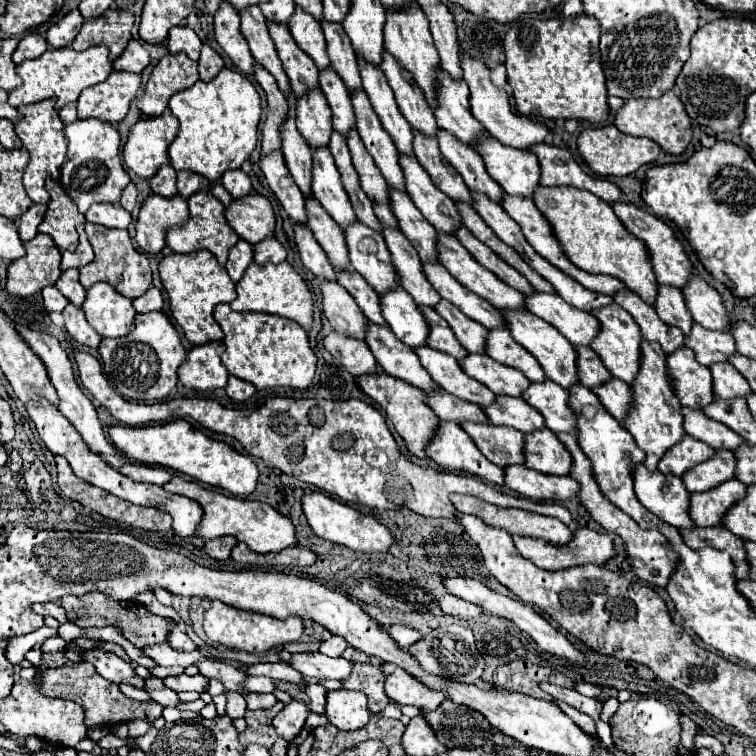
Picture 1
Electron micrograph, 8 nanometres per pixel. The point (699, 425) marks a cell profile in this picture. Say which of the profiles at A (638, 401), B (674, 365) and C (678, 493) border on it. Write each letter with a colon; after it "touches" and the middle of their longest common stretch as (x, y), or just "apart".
A: touches (682, 420)
B: touches (691, 408)
C: apart

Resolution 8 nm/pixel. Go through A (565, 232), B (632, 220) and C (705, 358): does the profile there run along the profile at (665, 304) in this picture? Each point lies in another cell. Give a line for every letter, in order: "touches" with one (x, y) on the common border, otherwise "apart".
A: touches (655, 295)
B: touches (670, 285)
C: touches (690, 329)

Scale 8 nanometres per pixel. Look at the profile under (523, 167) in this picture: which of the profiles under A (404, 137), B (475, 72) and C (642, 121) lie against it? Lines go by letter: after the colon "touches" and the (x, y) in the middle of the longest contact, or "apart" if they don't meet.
A: apart
B: touches (506, 144)
C: apart

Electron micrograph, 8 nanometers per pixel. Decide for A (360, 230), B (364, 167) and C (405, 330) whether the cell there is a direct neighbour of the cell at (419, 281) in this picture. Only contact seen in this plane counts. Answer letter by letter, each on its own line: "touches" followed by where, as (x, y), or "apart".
A: touches (390, 258)
B: touches (390, 226)
C: touches (409, 294)

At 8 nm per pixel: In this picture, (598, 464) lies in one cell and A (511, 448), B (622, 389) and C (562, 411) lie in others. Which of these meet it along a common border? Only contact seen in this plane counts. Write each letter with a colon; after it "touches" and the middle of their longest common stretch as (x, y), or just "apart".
A: apart
B: touches (605, 407)
C: touches (572, 411)

